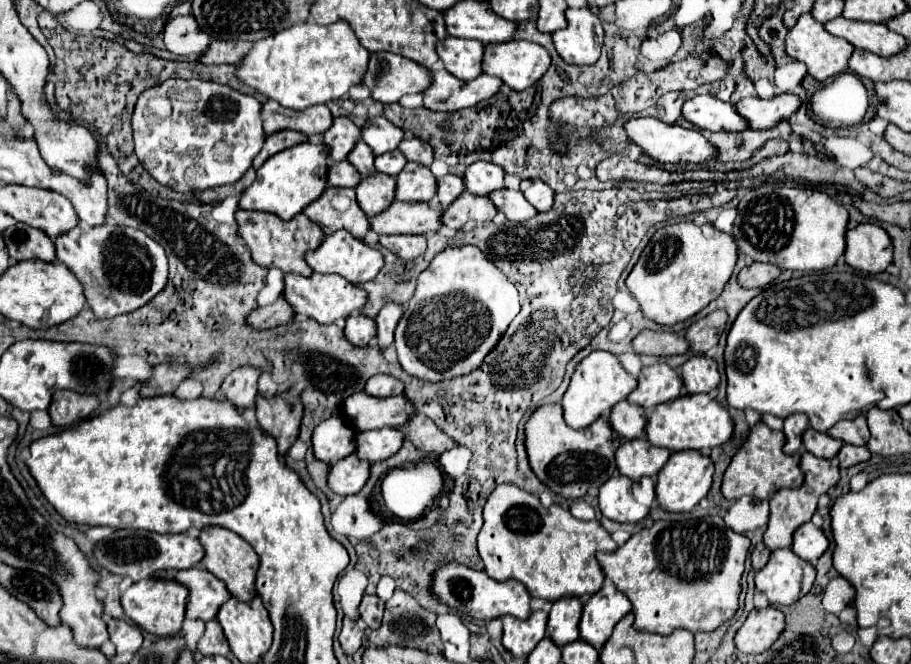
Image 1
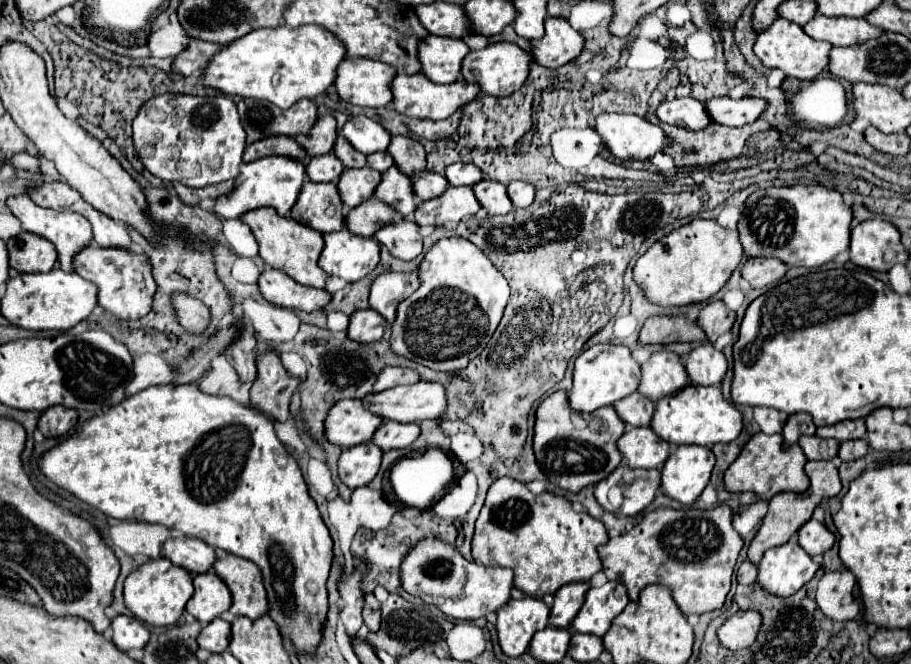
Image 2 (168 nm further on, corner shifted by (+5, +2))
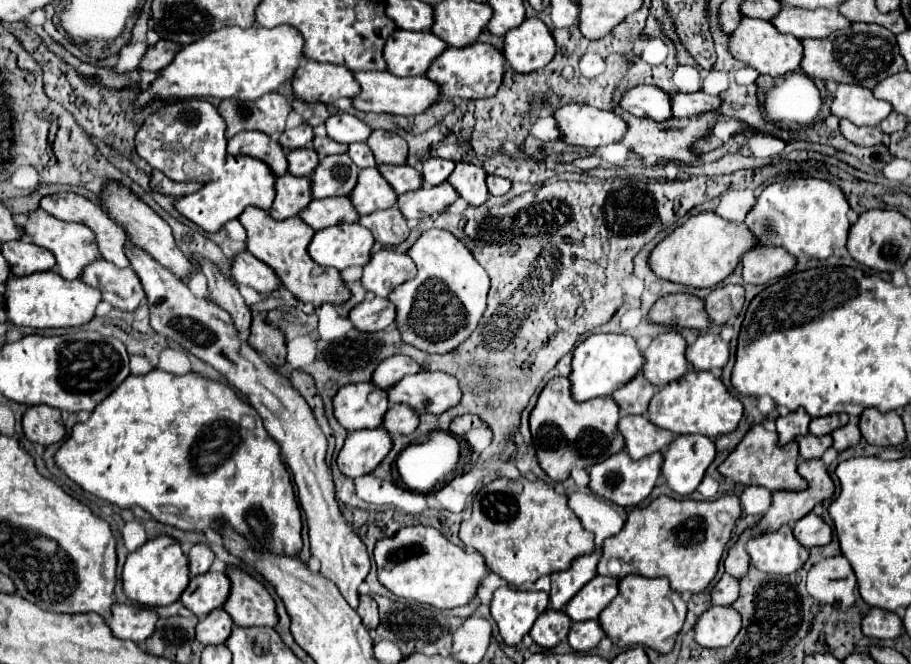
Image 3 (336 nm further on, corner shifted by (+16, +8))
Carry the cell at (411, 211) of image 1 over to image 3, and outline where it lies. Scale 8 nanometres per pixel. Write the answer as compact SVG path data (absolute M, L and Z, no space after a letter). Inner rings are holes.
M328 198L328 200L312 200L300 214L306 224L314 230L322 230L340 222L358 222L356 210L350 200L344 198Z

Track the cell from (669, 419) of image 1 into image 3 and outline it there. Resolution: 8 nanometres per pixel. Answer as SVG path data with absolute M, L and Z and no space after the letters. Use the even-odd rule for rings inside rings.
M690 370L680 380L660 388L648 408L648 418L674 434L702 434L708 438L716 438L720 434L732 432L740 418L742 418L744 406L742 402L728 392L724 382L714 376L714 372L708 370Z

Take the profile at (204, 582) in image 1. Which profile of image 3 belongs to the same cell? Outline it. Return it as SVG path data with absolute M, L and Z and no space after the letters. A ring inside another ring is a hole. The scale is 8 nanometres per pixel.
M224 570L206 572L204 576L194 576L180 596L182 604L190 608L198 618L204 618L216 608L222 608L230 596L230 578Z

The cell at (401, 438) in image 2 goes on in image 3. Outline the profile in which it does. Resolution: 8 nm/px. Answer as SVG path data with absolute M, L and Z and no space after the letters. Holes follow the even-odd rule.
M392 404L392 408L384 416L384 428L390 434L412 434L418 428L418 414L408 404Z

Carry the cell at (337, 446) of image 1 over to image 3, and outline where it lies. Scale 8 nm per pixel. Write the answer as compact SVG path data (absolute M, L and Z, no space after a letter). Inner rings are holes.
M372 382L348 384L340 388L334 400L334 416L348 430L380 428L388 410L386 390L376 388Z

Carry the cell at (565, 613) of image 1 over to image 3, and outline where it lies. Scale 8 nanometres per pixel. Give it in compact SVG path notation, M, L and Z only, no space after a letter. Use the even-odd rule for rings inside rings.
M594 550L590 554L584 554L576 558L568 570L554 572L552 574L552 590L550 590L550 608L562 610L568 600L596 576L596 566L602 552Z

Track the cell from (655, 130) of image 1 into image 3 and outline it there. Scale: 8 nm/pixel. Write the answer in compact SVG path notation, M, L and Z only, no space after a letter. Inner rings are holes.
M566 104L554 112L554 120L562 142L570 146L598 148L602 144L614 144L626 134L626 122L620 120L620 116L616 116L612 110L598 110L588 104Z

